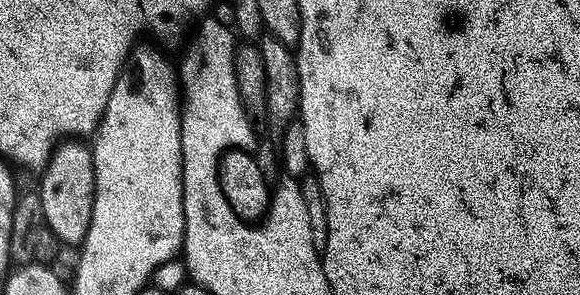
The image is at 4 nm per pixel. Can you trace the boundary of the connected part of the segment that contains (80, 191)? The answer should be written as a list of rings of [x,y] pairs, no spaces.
[[[83,140],[60,141],[41,168],[39,176],[37,191],[46,229],[52,230],[64,247],[78,247],[87,235],[95,199],[95,169],[90,145]]]

